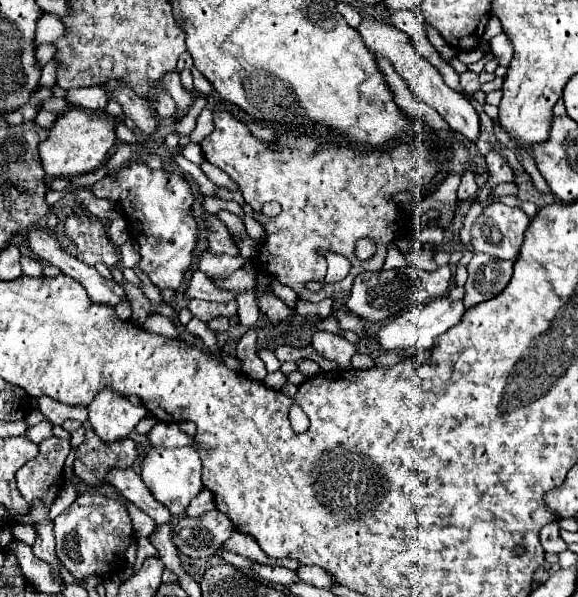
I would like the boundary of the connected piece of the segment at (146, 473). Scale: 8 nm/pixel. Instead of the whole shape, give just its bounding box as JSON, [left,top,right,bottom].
[141,447,203,515]

